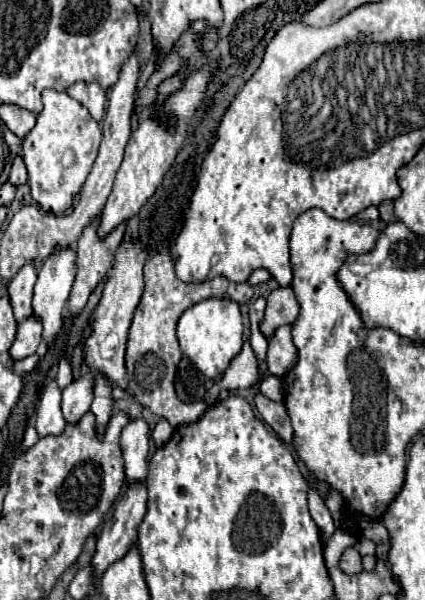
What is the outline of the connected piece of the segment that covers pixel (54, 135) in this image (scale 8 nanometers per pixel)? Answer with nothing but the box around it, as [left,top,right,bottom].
[22,89,102,215]

